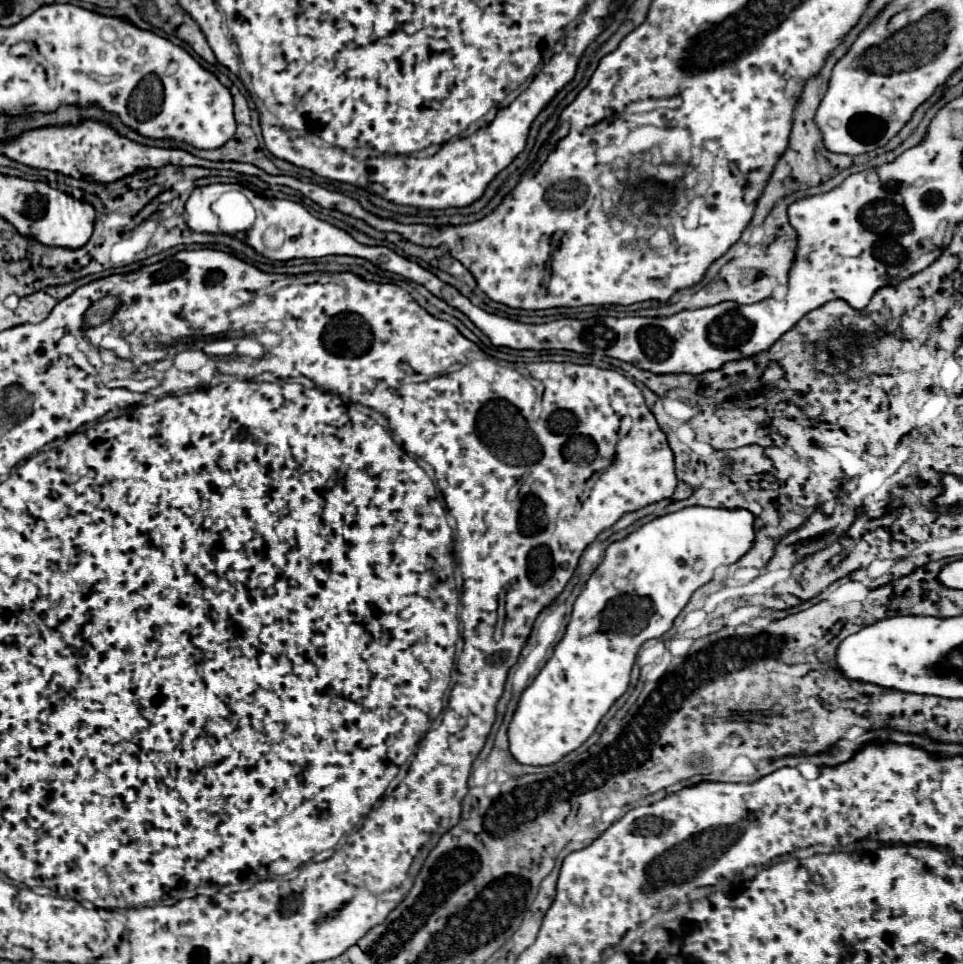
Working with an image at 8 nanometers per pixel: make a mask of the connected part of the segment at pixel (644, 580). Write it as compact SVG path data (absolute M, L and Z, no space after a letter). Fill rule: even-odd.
M691 506L655 518L627 538L613 542L607 548L603 562L587 580L583 592L577 596L567 624L567 634L555 646L549 662L541 668L533 684L525 688L517 702L517 710L509 724L509 746L513 758L521 764L547 766L579 748L595 732L613 702L625 694L631 666L641 644L663 636L673 626L679 612L687 606L693 592L713 578L713 570L723 564L735 564L749 552L753 540L753 514L749 510Z

